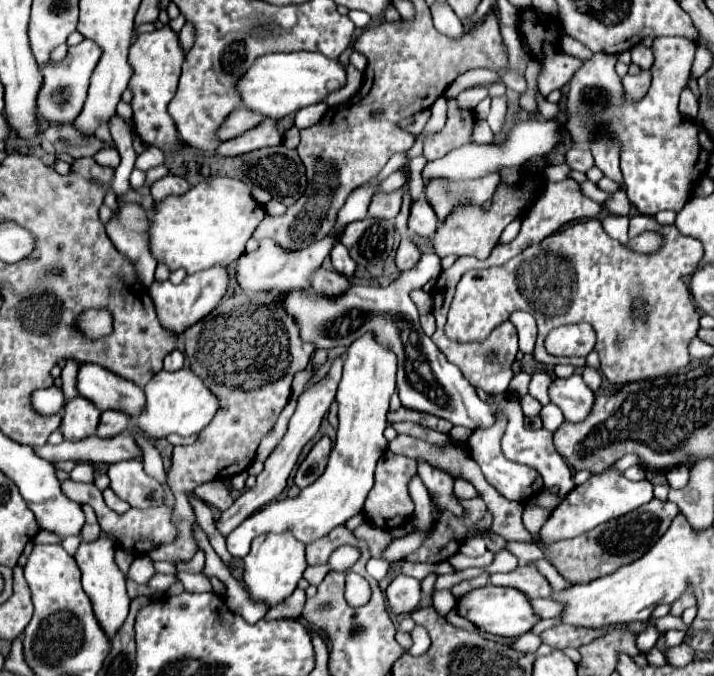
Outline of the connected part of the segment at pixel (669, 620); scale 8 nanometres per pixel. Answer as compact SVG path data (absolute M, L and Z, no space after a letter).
M666 615L666 617L658 617L658 619L654 619L652 621L654 623L654 627L658 629L658 633L662 633L662 631L668 631L668 629L680 629L680 631L684 631L684 633L688 633L688 625L680 619L680 617L674 617L674 615Z

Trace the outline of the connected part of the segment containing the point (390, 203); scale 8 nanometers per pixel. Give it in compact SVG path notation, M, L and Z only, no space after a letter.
M396 189L392 193L384 193L384 191L374 193L370 207L368 207L368 215L382 217L382 219L394 219L402 207L402 195L404 195L404 189Z

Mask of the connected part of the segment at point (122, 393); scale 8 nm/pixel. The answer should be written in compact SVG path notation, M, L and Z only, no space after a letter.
M86 363L86 367L78 371L78 393L100 411L122 411L132 419L138 419L146 407L142 387L118 375L110 375L110 371L92 363Z

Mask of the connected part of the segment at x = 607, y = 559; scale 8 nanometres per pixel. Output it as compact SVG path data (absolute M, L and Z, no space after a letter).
M654 497L646 505L630 511L628 515L602 523L596 529L592 529L580 537L558 541L554 545L544 545L544 549L548 549L550 561L568 581L590 583L598 577L614 573L622 565L628 565L628 563L634 563L636 559L640 559L666 533L666 529L670 527L670 523L676 515L678 515L678 507L674 503L660 501Z

